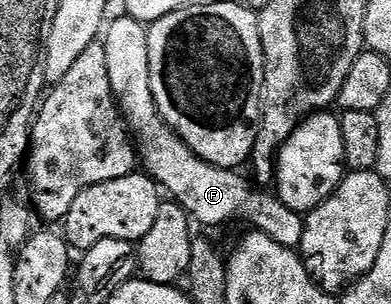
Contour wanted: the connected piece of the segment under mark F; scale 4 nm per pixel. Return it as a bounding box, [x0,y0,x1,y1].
[104,17,305,248]

